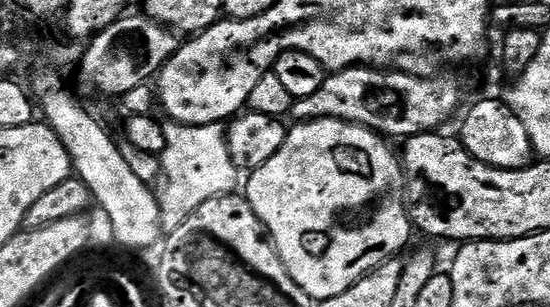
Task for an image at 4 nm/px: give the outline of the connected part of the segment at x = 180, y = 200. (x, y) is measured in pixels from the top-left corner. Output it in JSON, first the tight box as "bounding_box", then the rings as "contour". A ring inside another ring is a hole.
{"bounding_box":[159,123,239,231],"contour":[[[169,123],[164,126],[166,149],[161,152],[163,184],[159,189],[161,203],[162,230],[172,231],[180,227],[207,199],[222,197],[238,188],[239,171],[231,159],[227,140],[227,129],[219,125],[179,125]]]}

